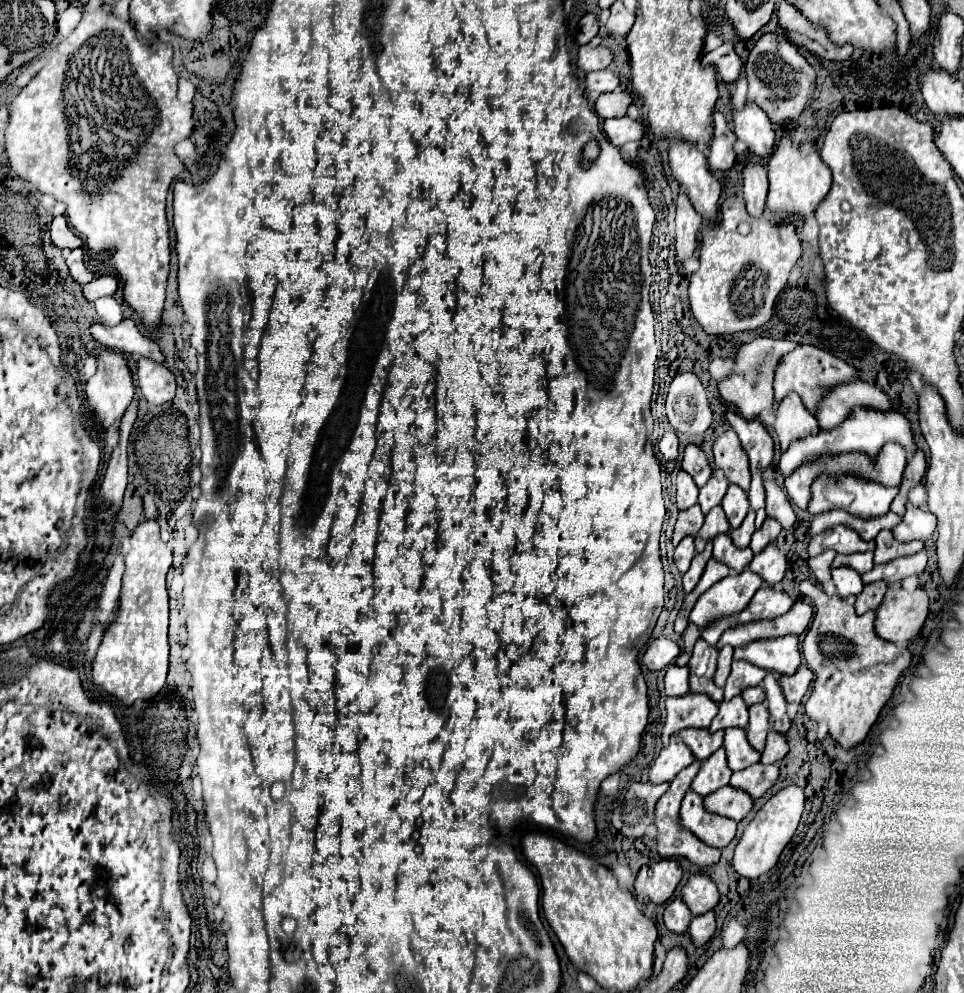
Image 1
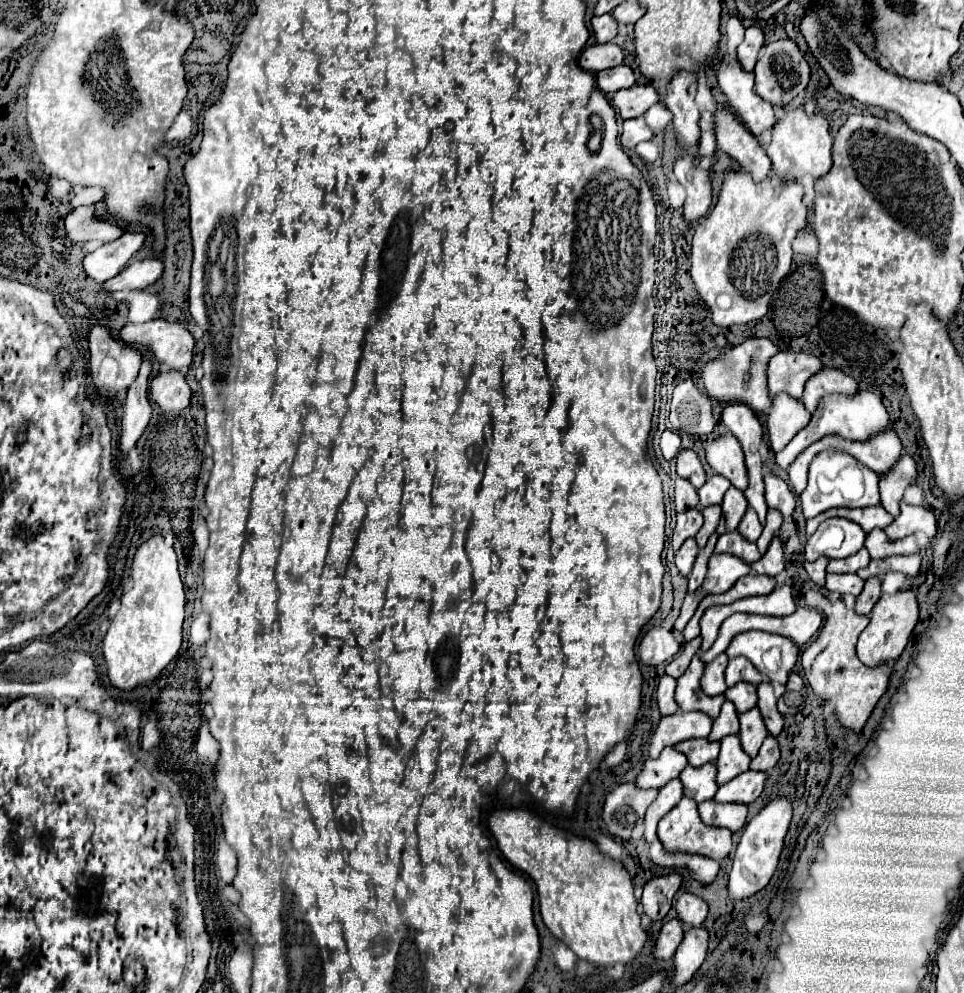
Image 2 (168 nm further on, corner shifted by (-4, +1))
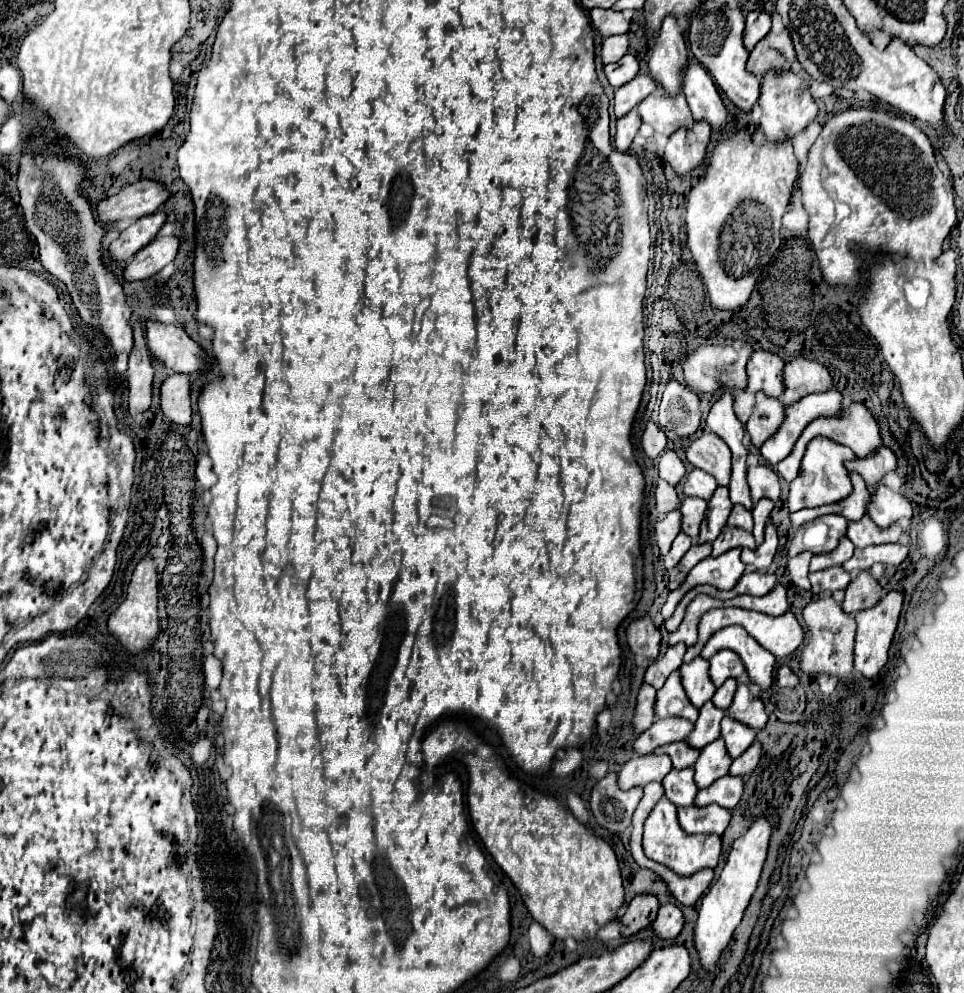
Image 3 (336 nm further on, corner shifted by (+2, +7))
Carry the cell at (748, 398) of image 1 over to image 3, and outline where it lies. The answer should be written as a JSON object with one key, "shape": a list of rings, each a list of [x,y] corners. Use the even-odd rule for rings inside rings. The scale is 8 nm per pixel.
{"shape":[[[744,343],[742,347],[734,347],[734,345],[698,347],[694,353],[688,355],[684,363],[684,379],[688,387],[694,389],[696,393],[716,393],[718,389],[726,387],[728,383],[732,383],[736,391],[742,391],[746,389],[746,361],[752,355],[752,351],[754,349],[750,343]]]}

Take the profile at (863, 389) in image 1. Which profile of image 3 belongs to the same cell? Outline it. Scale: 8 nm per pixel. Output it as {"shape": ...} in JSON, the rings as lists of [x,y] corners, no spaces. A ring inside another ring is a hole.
{"shape":[[[796,357],[784,367],[784,383],[786,391],[780,401],[790,407],[794,401],[800,401],[804,395],[828,391],[834,387],[834,379],[828,367],[818,361],[808,361],[804,357]]]}

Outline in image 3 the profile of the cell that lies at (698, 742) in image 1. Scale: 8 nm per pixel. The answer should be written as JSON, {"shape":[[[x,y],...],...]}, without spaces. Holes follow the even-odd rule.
{"shape":[[[678,741],[678,743],[670,743],[670,745],[658,747],[656,753],[670,755],[672,765],[676,769],[686,769],[686,767],[692,767],[694,765],[694,761],[698,759],[700,749],[690,749],[690,745],[686,745],[686,741]]]}

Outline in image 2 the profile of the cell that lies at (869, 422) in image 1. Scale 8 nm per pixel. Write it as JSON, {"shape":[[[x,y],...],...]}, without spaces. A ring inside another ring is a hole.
{"shape":[[[860,389],[854,395],[826,395],[816,411],[812,413],[810,423],[796,433],[796,437],[782,449],[776,453],[776,465],[780,469],[788,469],[790,463],[808,447],[812,445],[816,439],[822,439],[824,435],[836,433],[836,435],[844,435],[846,439],[868,439],[868,435],[874,435],[876,431],[884,431],[888,429],[890,421],[888,421],[888,413],[880,401],[878,395],[874,395],[868,389]]]}

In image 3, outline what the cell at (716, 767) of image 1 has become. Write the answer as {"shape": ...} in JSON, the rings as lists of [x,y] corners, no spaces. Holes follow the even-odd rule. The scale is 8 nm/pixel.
{"shape":[[[692,767],[672,769],[664,777],[662,785],[664,785],[664,791],[666,791],[666,799],[670,799],[678,807],[692,805],[696,793],[698,793],[698,787],[694,785],[694,769]]]}

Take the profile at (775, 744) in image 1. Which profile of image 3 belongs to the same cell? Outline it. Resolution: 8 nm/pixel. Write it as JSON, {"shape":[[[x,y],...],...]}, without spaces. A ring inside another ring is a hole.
{"shape":[[[754,741],[740,757],[736,757],[736,759],[732,761],[732,765],[730,765],[730,775],[740,775],[740,777],[744,777],[744,775],[752,773],[752,771],[756,769],[758,761],[760,761],[760,755],[762,755],[762,745],[760,745],[760,741]]]}

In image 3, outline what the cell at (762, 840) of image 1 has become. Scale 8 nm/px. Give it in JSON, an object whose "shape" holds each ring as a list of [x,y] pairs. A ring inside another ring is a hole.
{"shape":[[[758,817],[748,827],[748,831],[732,843],[728,861],[726,861],[718,881],[712,883],[712,887],[708,889],[708,893],[702,899],[698,921],[694,927],[694,941],[696,941],[696,947],[700,951],[700,963],[708,971],[714,969],[714,963],[718,961],[722,949],[728,945],[734,929],[742,921],[742,915],[744,915],[754,891],[756,891],[760,873],[762,873],[762,867],[766,861],[770,835],[772,835],[772,823],[766,817]]]}

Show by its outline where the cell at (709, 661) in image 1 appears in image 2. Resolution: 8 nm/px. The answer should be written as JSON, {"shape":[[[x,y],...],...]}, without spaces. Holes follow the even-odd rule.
{"shape":[[[694,657],[686,673],[678,679],[674,699],[680,711],[702,711],[710,719],[716,719],[724,703],[724,695],[718,695],[718,699],[708,699],[700,691],[700,671],[702,669],[704,669],[704,663],[700,663],[700,659]]]}

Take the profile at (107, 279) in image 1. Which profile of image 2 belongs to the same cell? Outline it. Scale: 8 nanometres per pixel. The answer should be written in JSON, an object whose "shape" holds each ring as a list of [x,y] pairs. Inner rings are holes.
{"shape":[[[156,257],[144,259],[144,261],[134,261],[128,265],[120,275],[112,277],[110,281],[104,283],[106,291],[120,291],[120,289],[146,289],[154,285],[164,271],[164,263]]]}

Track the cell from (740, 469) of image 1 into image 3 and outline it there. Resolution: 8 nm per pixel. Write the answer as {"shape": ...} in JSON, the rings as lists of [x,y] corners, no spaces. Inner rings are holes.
{"shape":[[[704,431],[702,437],[698,437],[688,449],[686,449],[686,459],[716,477],[718,485],[728,485],[730,483],[730,469],[732,469],[732,453],[730,447],[710,431]]]}

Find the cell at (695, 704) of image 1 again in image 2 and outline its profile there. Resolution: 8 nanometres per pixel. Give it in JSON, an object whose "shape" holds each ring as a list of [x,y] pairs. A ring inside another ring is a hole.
{"shape":[[[676,711],[676,715],[668,715],[660,719],[652,735],[648,753],[650,757],[656,757],[668,745],[676,745],[686,739],[708,737],[710,729],[712,729],[712,719],[708,719],[708,715],[700,715],[700,711],[692,711],[692,713]]]}

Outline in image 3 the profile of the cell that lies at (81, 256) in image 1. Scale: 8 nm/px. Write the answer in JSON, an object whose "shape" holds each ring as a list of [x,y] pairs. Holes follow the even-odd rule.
{"shape":[[[156,211],[152,215],[138,219],[130,227],[126,227],[124,231],[120,231],[118,239],[112,241],[110,247],[108,247],[110,259],[118,261],[118,263],[128,261],[138,249],[142,249],[144,245],[150,243],[150,239],[158,233],[162,223],[164,223],[164,213]]]}

